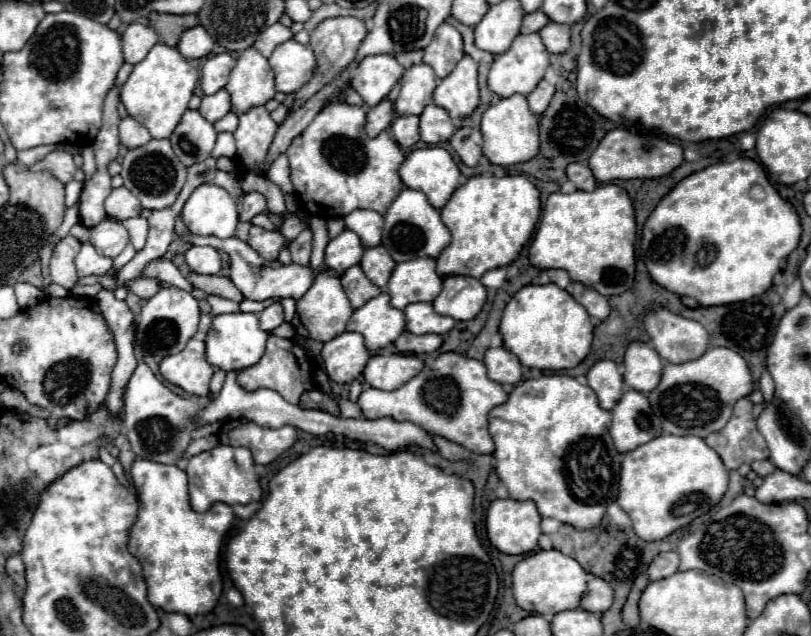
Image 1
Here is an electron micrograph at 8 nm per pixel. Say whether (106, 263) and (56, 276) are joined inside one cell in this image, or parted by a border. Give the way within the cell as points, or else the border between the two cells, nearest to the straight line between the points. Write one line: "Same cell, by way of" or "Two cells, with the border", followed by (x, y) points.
Two cells, with the border (80, 277), (76, 269), (75, 260), (77, 254), (80, 252), (80, 249), (82, 248), (82, 243)

